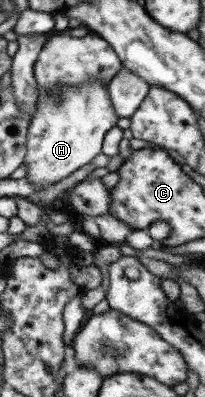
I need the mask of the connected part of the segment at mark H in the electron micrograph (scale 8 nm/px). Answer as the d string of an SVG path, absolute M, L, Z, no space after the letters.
M87 81L79 87L59 85L59 89L51 93L39 88L37 107L27 132L27 154L24 158L27 182L40 191L89 164L102 152L105 134L118 121L107 85L101 81Z

